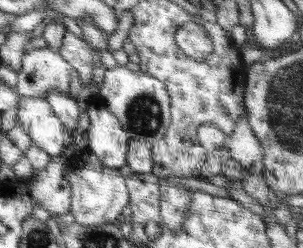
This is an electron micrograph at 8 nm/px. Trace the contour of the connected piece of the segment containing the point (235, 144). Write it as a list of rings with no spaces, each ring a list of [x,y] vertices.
[[[247,114],[242,116],[242,120],[236,124],[234,132],[228,135],[228,140],[224,142],[229,149],[234,161],[238,161],[242,168],[249,170],[253,162],[262,161],[262,147],[254,131],[250,128]]]

